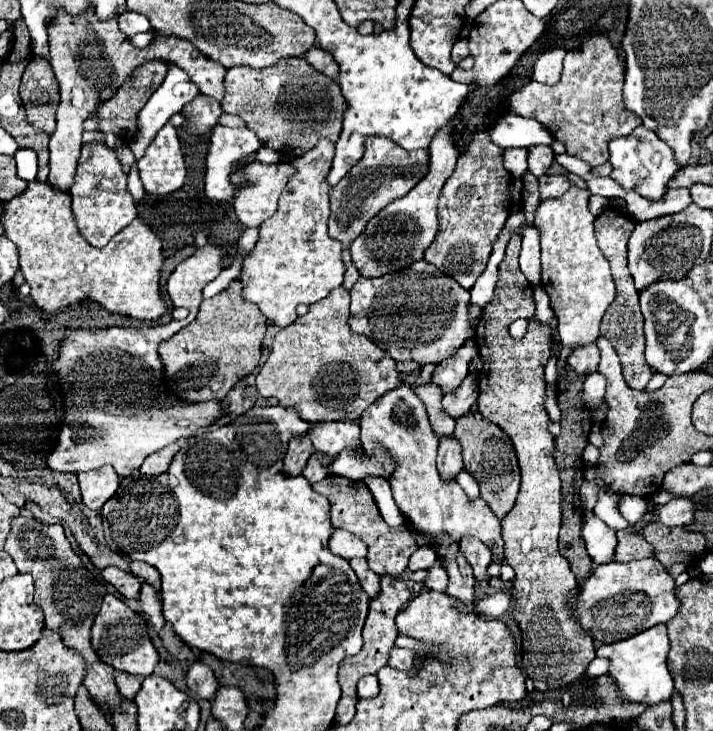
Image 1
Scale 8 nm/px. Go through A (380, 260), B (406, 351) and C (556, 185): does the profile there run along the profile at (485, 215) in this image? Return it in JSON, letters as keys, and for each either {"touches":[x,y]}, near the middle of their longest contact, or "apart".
{"A":{"touches":[442,189]},"B":{"touches":[446,274]},"C":"apart"}

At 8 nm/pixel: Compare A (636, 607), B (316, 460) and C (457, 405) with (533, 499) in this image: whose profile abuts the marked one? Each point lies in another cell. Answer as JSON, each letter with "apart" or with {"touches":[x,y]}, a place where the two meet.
{"A":{"touches":[579,620]},"B":"apart","C":{"touches":[477,387]}}

